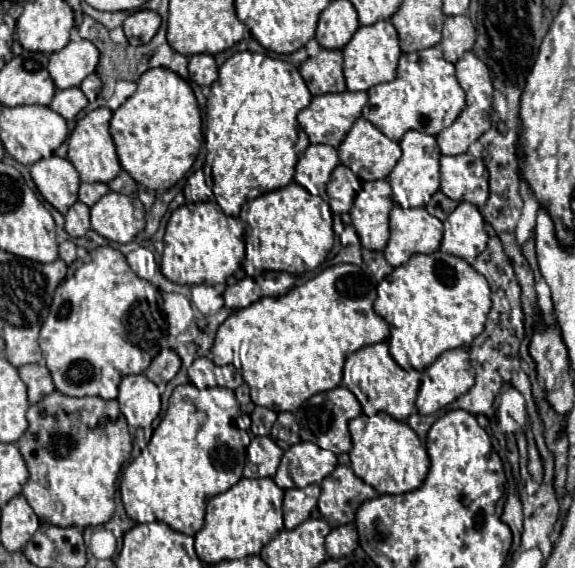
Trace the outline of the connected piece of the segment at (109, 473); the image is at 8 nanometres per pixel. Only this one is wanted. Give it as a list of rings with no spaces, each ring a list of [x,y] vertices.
[[[52,392],[28,408],[28,422],[28,430],[18,440],[18,450],[24,456],[30,472],[22,494],[38,514],[40,522],[80,528],[108,522],[114,514],[114,494],[120,468],[132,452],[132,436],[128,432],[126,418],[122,418],[118,402],[102,398],[72,398]]]

